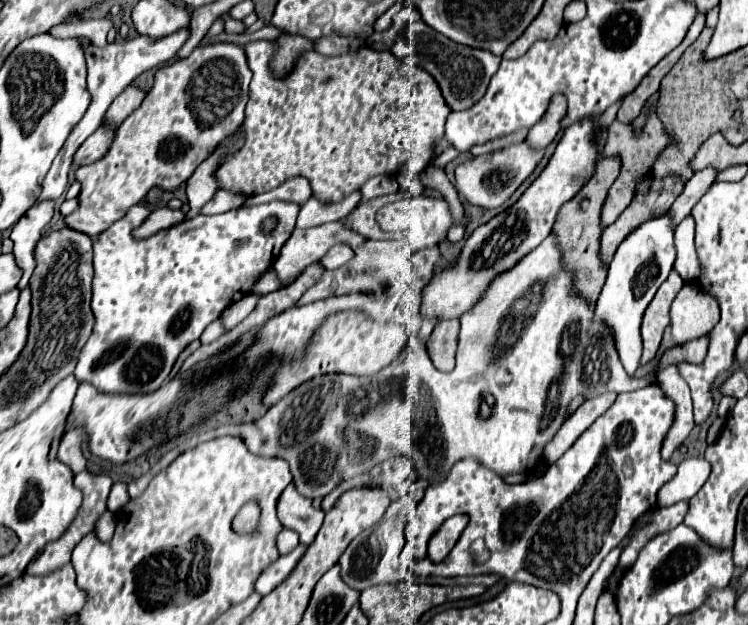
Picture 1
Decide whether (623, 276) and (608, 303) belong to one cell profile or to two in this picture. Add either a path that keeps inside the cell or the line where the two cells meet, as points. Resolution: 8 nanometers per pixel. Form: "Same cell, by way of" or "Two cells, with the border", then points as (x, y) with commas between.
Same cell, by way of (623, 292)

